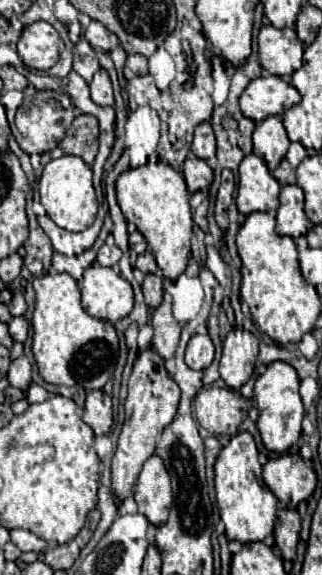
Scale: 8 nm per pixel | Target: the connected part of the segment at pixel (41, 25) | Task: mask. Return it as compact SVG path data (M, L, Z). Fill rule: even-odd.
M36 21L22 31L22 37L18 41L18 53L26 67L46 71L58 61L60 35L50 23Z

